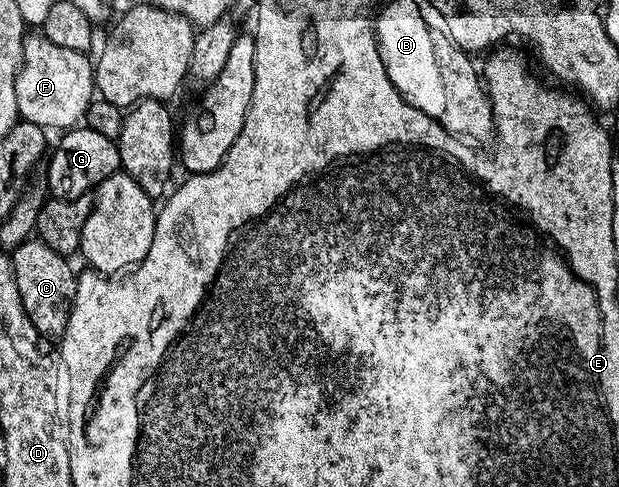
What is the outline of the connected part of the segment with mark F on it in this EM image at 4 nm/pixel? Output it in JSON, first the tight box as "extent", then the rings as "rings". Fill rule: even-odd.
{"extent":[16,34,95,130],"rings":[[[41,34],[27,35],[24,42],[22,65],[16,78],[16,106],[21,119],[32,122],[43,130],[51,130],[50,128],[69,130],[85,121],[86,111],[95,96],[94,64],[87,53],[68,50],[64,46],[56,46],[56,42],[48,42],[48,38]]]}

